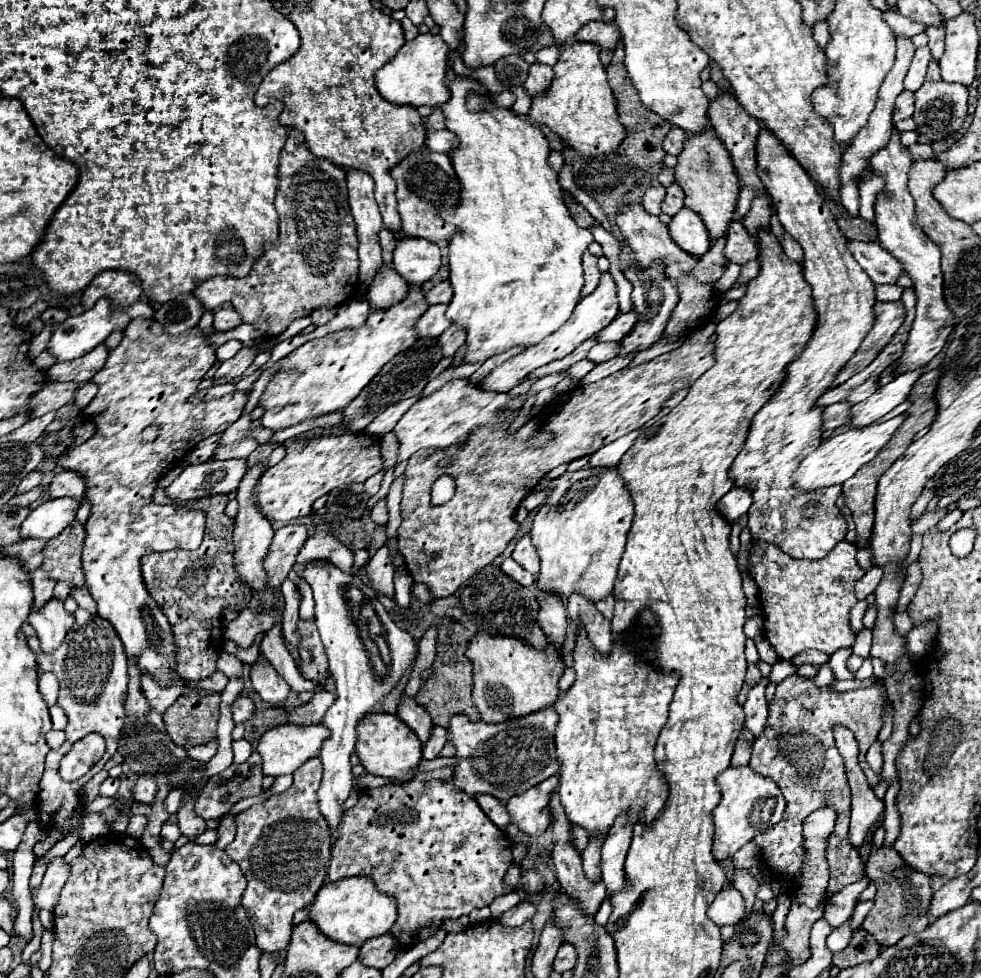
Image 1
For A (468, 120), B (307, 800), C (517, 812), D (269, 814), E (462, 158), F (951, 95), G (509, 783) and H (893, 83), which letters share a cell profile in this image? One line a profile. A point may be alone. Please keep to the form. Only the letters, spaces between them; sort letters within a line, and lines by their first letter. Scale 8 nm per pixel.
A E
B D
C
F
G
H

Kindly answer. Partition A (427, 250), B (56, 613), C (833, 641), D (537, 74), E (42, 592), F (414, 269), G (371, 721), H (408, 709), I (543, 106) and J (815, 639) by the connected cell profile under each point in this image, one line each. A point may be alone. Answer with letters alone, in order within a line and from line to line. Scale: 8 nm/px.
A F
B
C J
D
E
G
H
I

